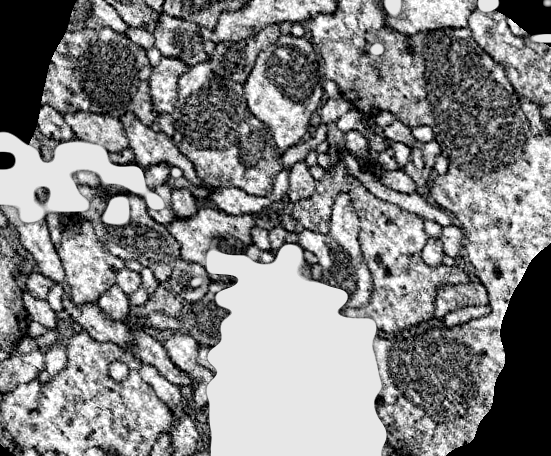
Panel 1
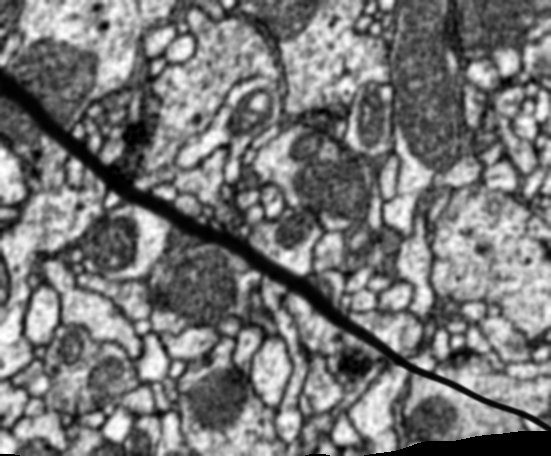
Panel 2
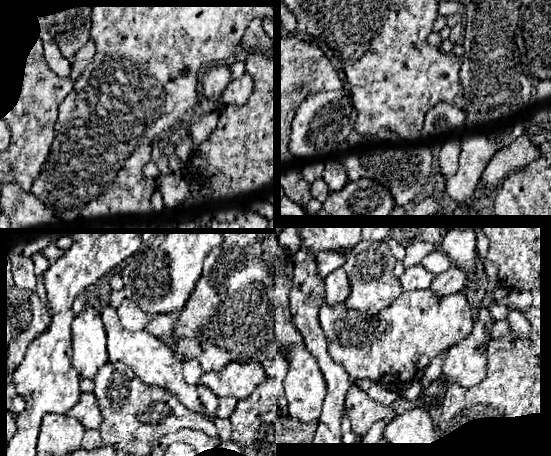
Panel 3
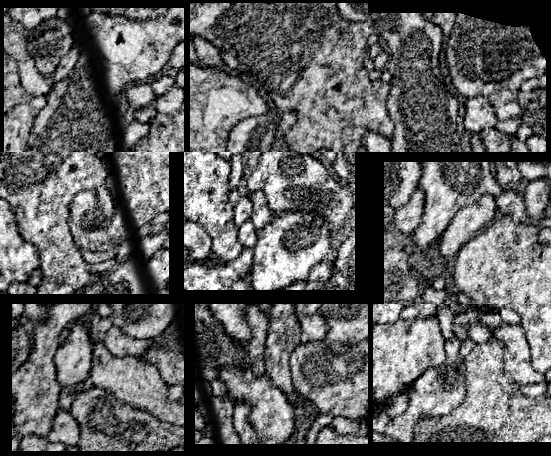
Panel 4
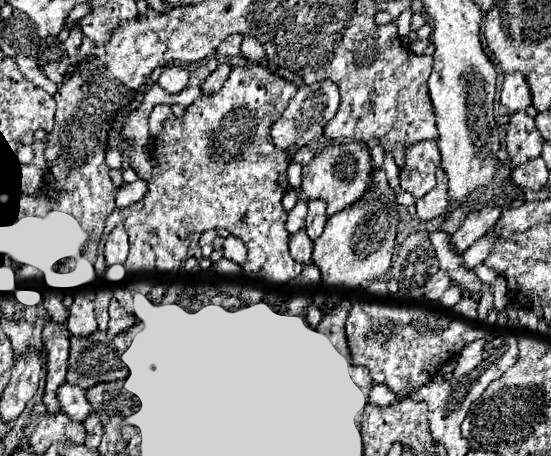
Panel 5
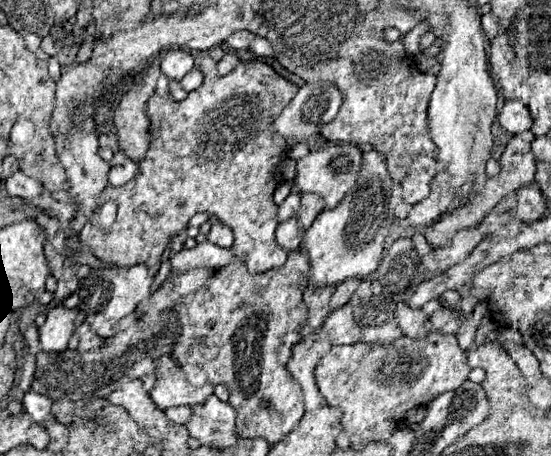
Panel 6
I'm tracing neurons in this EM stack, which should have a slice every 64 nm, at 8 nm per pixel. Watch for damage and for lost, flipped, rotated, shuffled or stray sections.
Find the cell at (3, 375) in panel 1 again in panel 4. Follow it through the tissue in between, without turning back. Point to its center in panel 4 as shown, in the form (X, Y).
(517, 364)

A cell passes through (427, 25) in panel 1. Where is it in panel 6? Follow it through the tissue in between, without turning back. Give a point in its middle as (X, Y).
(18, 266)

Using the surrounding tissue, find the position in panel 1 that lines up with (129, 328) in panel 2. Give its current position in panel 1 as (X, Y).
(215, 37)

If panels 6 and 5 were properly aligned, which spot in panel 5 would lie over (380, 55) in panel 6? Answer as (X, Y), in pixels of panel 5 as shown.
(375, 40)

